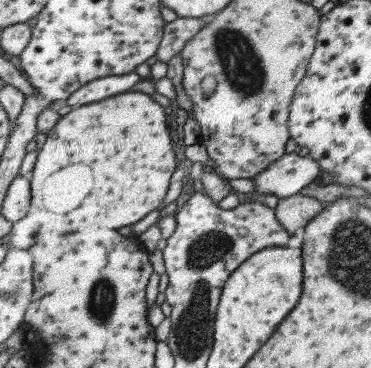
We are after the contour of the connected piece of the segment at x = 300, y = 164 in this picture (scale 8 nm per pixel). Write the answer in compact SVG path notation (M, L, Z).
M293 151L272 161L251 180L255 184L255 196L275 194L280 199L298 194L320 174L319 164L309 154L301 156Z

